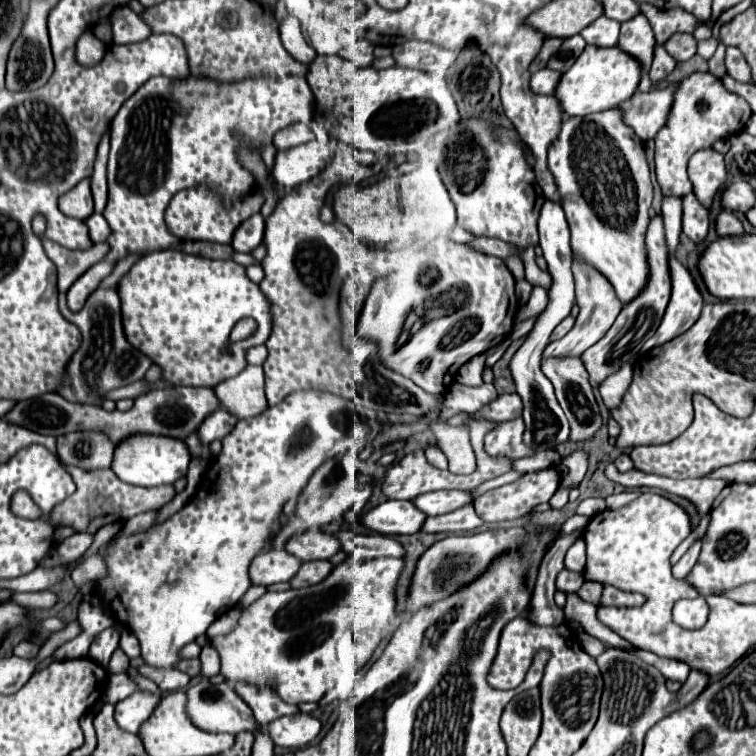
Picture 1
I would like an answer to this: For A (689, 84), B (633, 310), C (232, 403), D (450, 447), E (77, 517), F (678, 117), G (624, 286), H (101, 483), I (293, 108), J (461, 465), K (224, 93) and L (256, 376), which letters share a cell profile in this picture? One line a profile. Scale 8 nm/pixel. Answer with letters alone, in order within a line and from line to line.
A F
B
C L
D J
E H
G
I K

